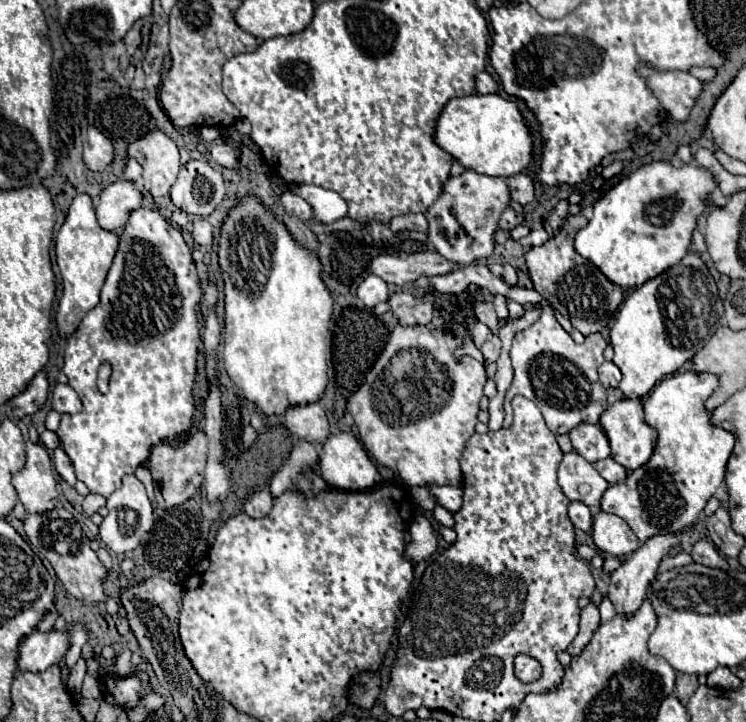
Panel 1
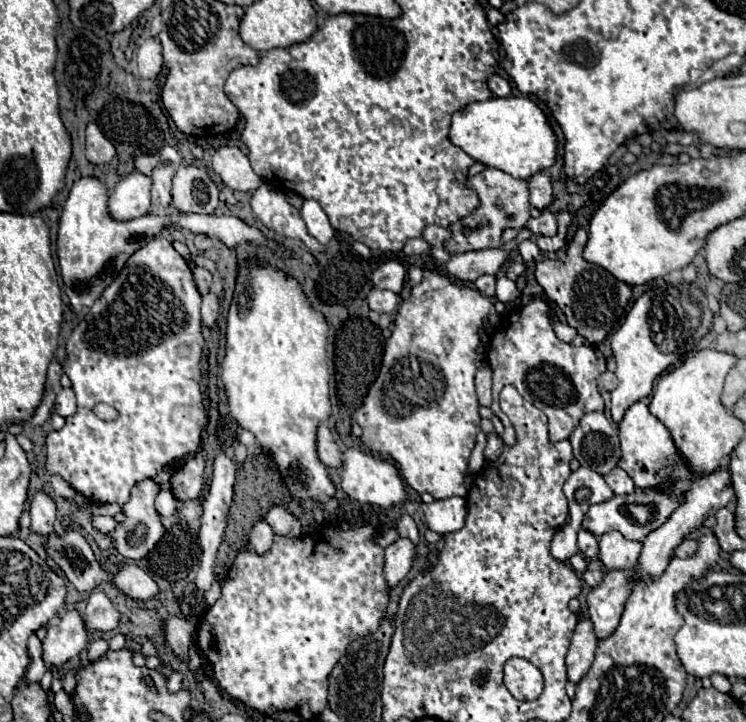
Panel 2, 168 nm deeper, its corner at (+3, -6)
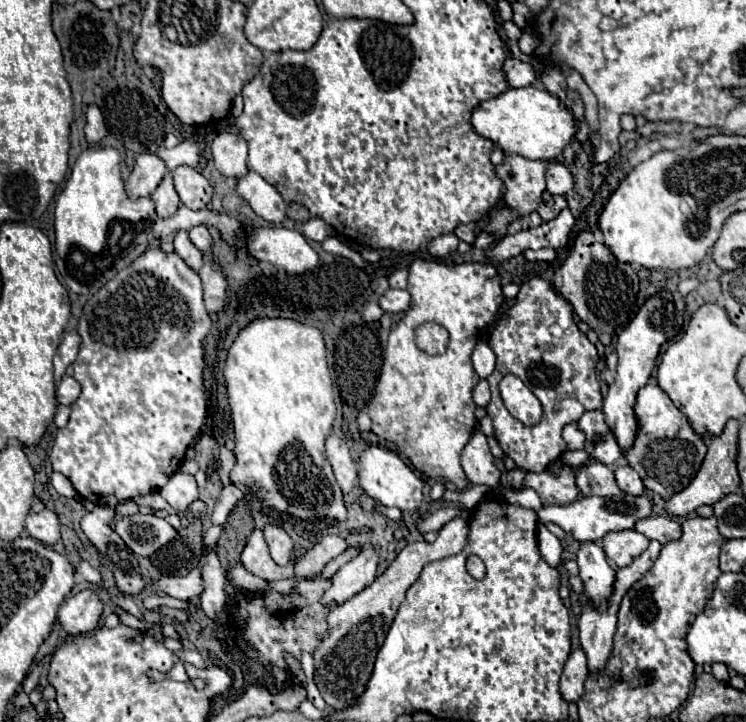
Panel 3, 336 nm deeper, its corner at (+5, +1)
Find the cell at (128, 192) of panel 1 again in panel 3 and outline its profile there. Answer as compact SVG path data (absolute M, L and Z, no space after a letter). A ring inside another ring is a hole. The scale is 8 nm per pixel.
M139 154L129 178L125 180L127 196L131 200L151 196L151 192L159 186L165 174L167 174L167 168L155 154Z

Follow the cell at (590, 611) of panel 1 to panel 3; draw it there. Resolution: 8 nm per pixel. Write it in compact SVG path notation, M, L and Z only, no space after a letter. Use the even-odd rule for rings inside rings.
M573 648L565 666L563 666L563 676L561 676L561 694L569 702L577 702L577 698L583 694L583 682L589 674L587 668L587 656L581 648Z

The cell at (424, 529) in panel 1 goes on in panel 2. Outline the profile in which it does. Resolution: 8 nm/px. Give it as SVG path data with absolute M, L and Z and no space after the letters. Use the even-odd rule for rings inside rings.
M397 539L395 543L385 547L385 563L383 563L383 575L389 587L395 587L397 581L401 581L415 557L415 545L409 539Z

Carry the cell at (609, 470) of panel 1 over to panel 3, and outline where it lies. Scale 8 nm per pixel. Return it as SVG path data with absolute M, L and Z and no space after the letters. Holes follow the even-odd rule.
M621 464L621 466L615 468L615 480L617 480L617 486L619 486L623 492L627 492L627 494L639 496L639 494L643 494L643 490L645 490L639 474L637 474L631 466L627 466L627 464Z

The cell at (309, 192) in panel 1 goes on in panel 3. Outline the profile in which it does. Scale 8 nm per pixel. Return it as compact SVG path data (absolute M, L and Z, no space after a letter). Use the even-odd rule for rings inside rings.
M311 216L307 222L303 222L303 226L301 226L301 232L303 232L303 236L307 236L307 238L311 238L311 240L315 240L315 242L323 242L327 236L329 236L329 224L325 224L325 220L323 218L319 218L319 216Z

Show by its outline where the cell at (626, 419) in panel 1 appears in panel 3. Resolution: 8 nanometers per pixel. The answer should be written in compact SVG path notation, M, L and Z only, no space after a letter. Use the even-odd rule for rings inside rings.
M651 380L643 386L635 400L635 418L637 418L637 436L631 448L625 450L627 464L643 478L645 488L663 496L665 500L675 492L683 490L699 470L705 458L705 442L697 436L687 418L675 408L669 396Z

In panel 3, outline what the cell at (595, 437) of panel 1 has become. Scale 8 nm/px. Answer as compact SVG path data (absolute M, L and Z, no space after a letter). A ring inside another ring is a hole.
M587 410L577 422L579 430L585 434L585 452L589 460L601 462L605 466L613 466L621 458L621 448L617 444L615 434L605 422L605 414L601 410Z

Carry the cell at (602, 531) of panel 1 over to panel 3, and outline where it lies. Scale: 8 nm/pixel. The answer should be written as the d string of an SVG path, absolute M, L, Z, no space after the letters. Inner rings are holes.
M619 530L603 536L603 550L611 564L619 568L631 564L631 560L637 558L647 548L647 544L649 540L635 530Z

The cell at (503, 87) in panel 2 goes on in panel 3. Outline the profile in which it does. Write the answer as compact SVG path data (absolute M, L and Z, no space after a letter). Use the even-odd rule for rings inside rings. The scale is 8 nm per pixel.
M513 58L505 60L503 76L511 88L523 88L523 86L531 86L535 82L535 70L529 64L525 64L521 60L513 60Z

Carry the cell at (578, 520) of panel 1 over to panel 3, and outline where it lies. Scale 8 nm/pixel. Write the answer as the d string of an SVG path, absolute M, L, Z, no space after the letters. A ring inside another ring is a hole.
M581 542L577 552L577 564L579 578L585 584L581 600L591 602L597 608L607 608L607 598L613 590L615 570L609 566L599 542Z

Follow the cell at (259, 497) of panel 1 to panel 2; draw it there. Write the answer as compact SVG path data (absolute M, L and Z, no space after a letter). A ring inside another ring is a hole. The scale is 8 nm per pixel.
M265 521L255 523L251 535L249 535L249 551L253 551L255 555L265 555L273 545L273 531Z

